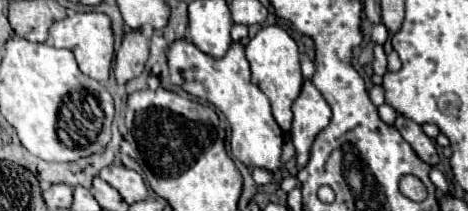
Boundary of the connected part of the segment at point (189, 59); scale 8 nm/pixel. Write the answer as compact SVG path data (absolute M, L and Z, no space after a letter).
M175 39L167 45L165 57L169 65L171 85L185 89L195 99L205 99L213 103L227 117L233 129L233 157L243 161L249 169L265 167L273 173L281 169L279 157L283 145L283 131L271 115L269 99L259 91L259 87L251 85L249 81L249 61L245 59L245 47L239 41L231 41L227 55L215 59L213 55L203 55L203 51L199 51L191 41Z

